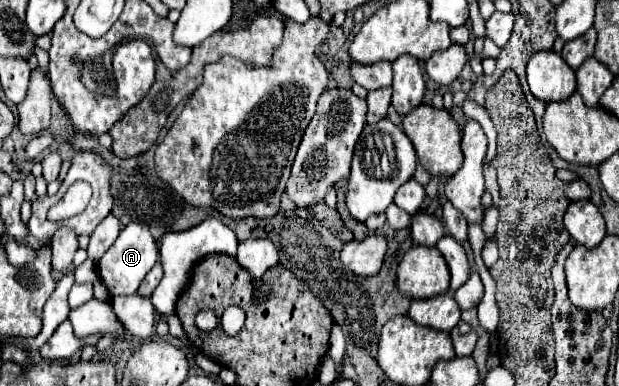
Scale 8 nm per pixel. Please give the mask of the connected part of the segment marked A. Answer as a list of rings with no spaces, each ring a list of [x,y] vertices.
[[[131,222],[121,230],[115,244],[99,260],[99,278],[103,280],[111,298],[119,296],[119,294],[135,294],[137,288],[141,286],[143,278],[147,276],[147,272],[153,268],[153,264],[157,260],[159,260],[159,248],[157,248],[157,242],[151,236],[149,228],[139,222]]]

